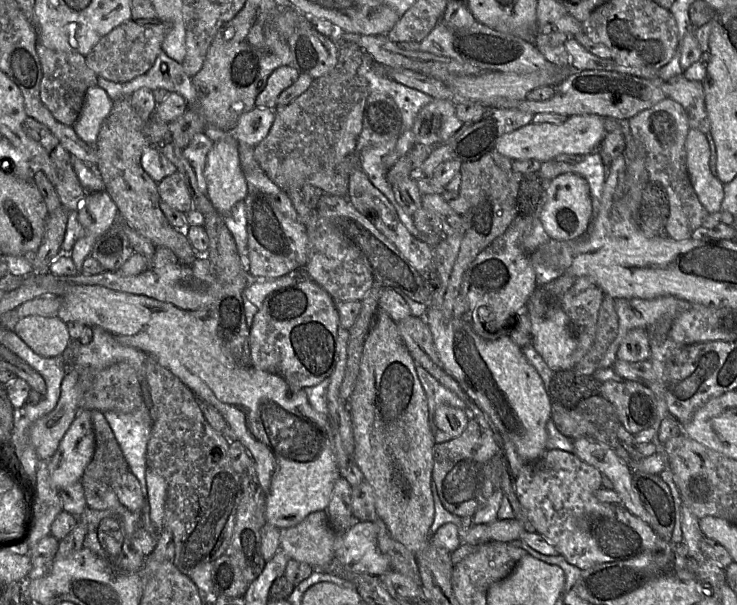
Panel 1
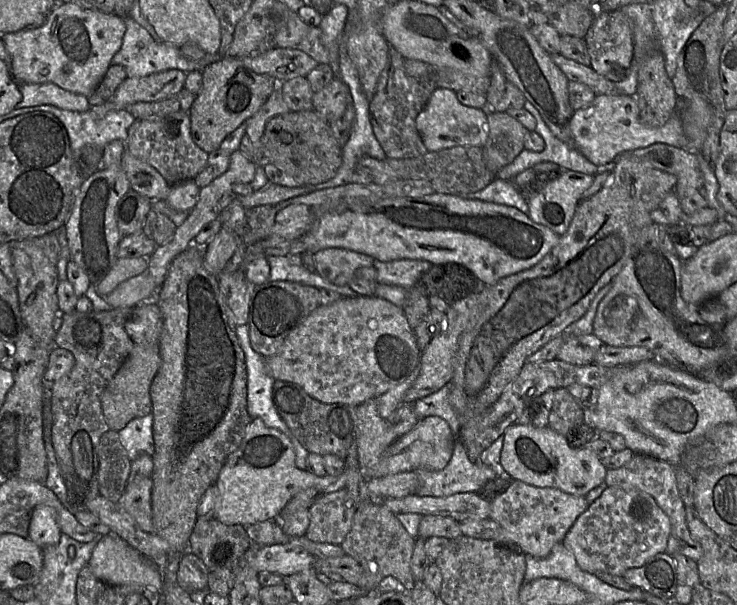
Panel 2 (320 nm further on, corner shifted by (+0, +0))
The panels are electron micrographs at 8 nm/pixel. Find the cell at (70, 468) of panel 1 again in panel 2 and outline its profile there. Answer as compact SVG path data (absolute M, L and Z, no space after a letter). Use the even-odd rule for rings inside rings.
M37 506L30 520L28 538L41 549L45 549L57 545L60 535L56 511L50 506Z

